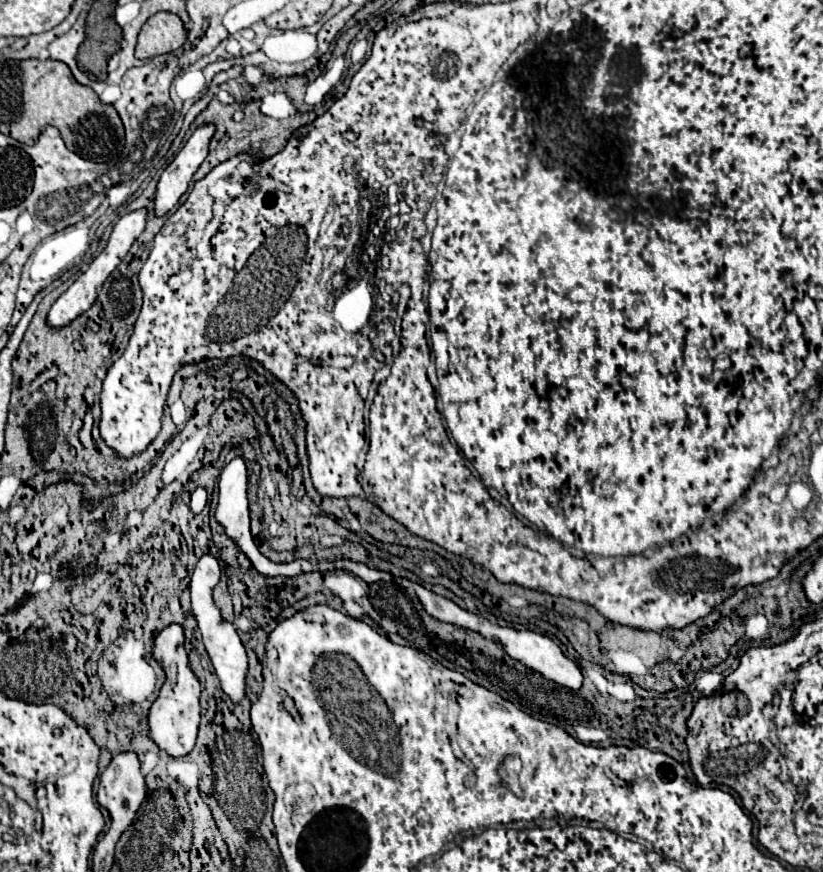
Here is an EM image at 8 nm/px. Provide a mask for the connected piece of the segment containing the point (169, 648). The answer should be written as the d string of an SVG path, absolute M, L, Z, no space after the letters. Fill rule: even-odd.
M169 623L163 629L159 629L153 637L151 655L157 663L161 663L167 679L165 679L165 685L161 687L159 697L155 699L155 703L149 711L149 729L151 729L149 735L171 757L189 755L195 745L199 719L201 719L201 707L199 707L201 685L199 685L199 677L189 667L189 655L185 649L183 627L179 623Z

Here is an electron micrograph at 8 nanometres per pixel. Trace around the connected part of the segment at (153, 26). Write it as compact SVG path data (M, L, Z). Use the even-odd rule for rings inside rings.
M155 13L141 27L139 41L135 47L137 59L151 59L155 55L163 55L175 51L183 45L187 31L183 29L183 21L173 13Z

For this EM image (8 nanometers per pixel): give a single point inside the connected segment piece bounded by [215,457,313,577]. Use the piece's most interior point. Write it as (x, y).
(232, 512)

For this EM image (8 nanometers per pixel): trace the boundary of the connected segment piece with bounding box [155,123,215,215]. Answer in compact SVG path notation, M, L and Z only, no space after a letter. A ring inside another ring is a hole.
M203 123L201 127L197 127L197 131L193 131L185 147L163 171L157 185L157 197L155 197L157 215L165 215L187 191L193 173L199 169L199 165L209 153L209 143L211 143L213 133L215 133L213 123Z

